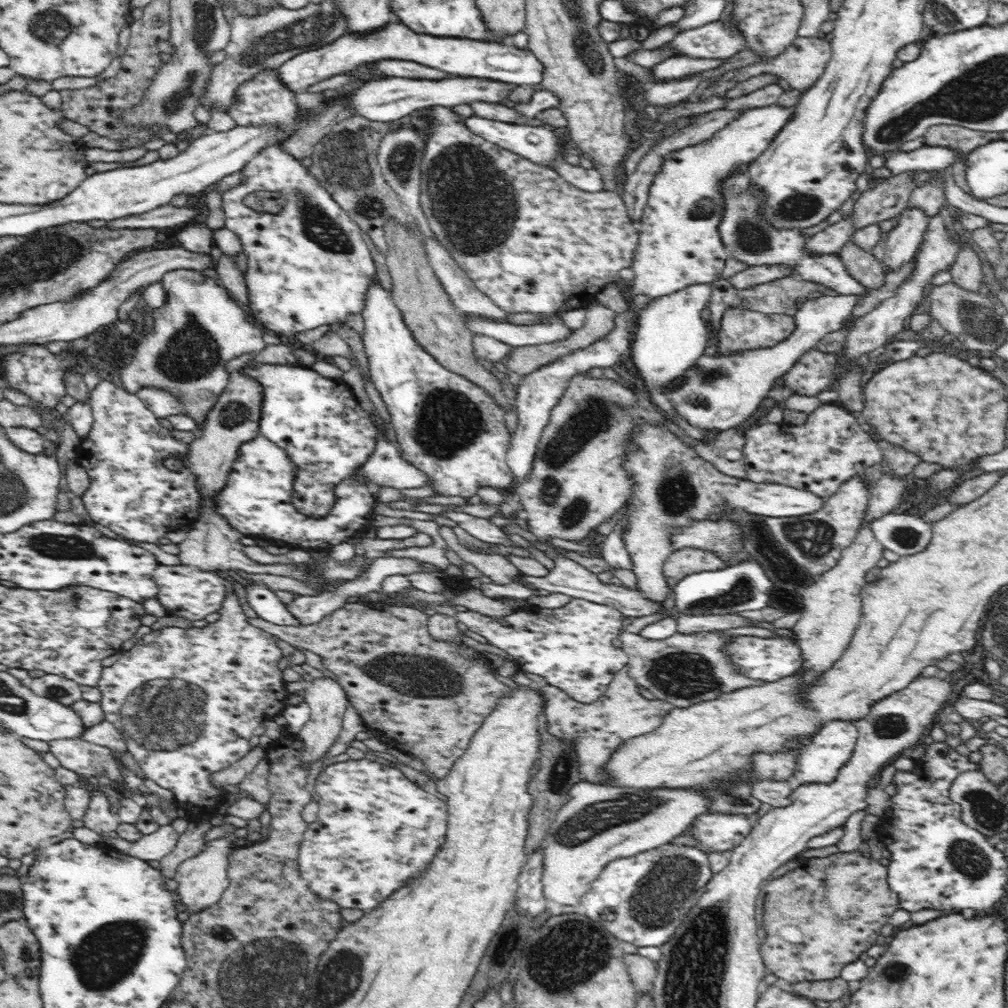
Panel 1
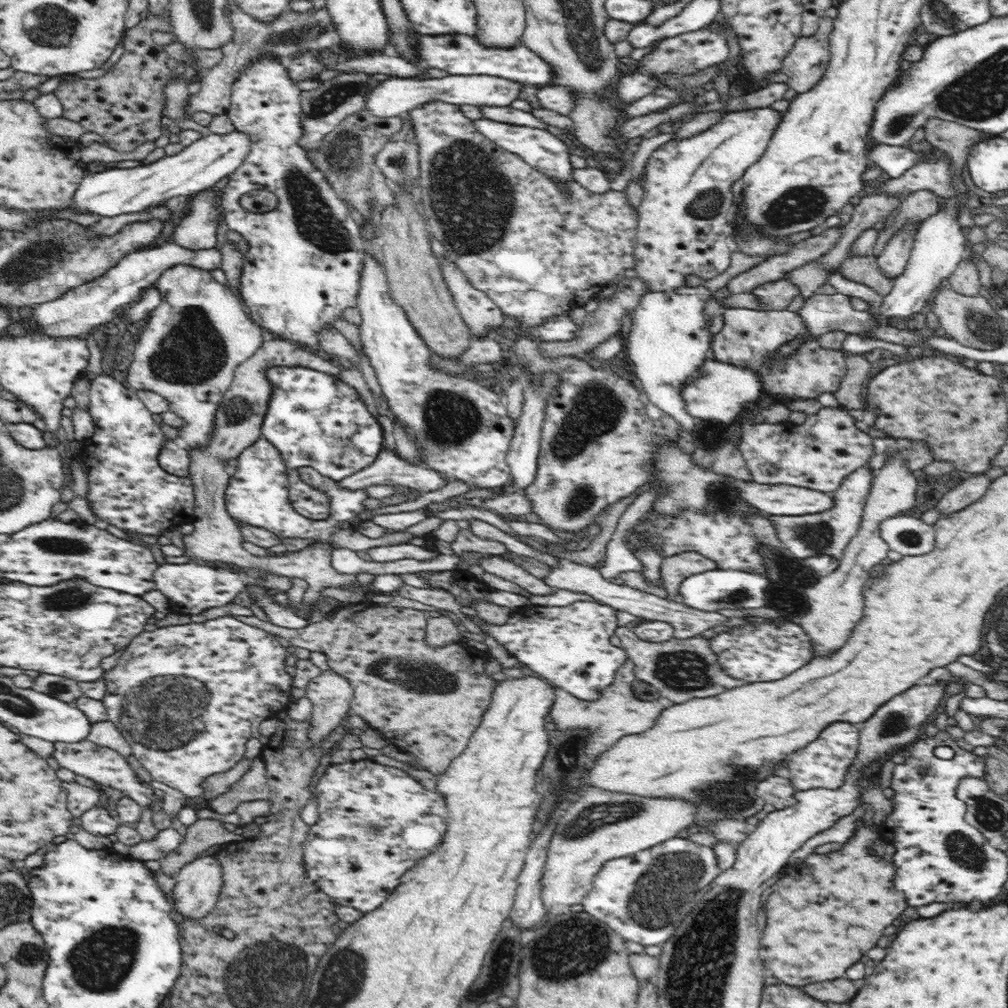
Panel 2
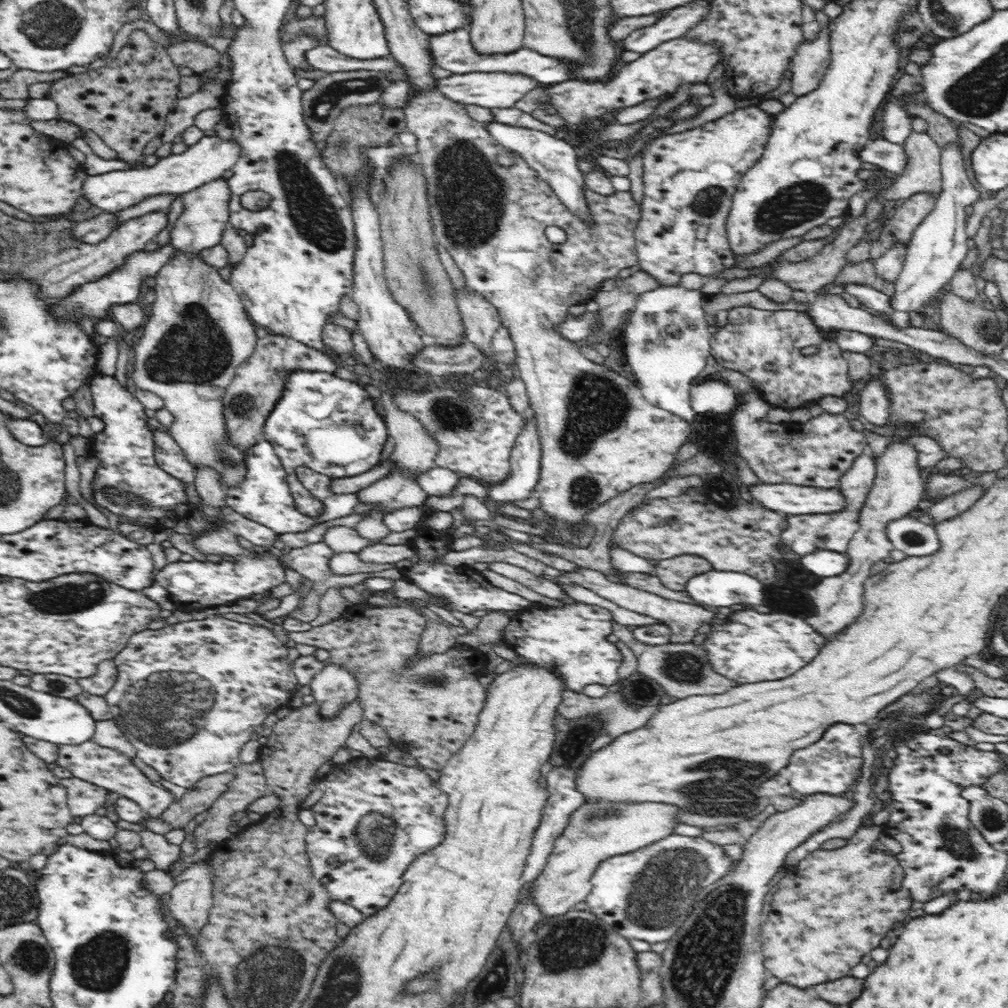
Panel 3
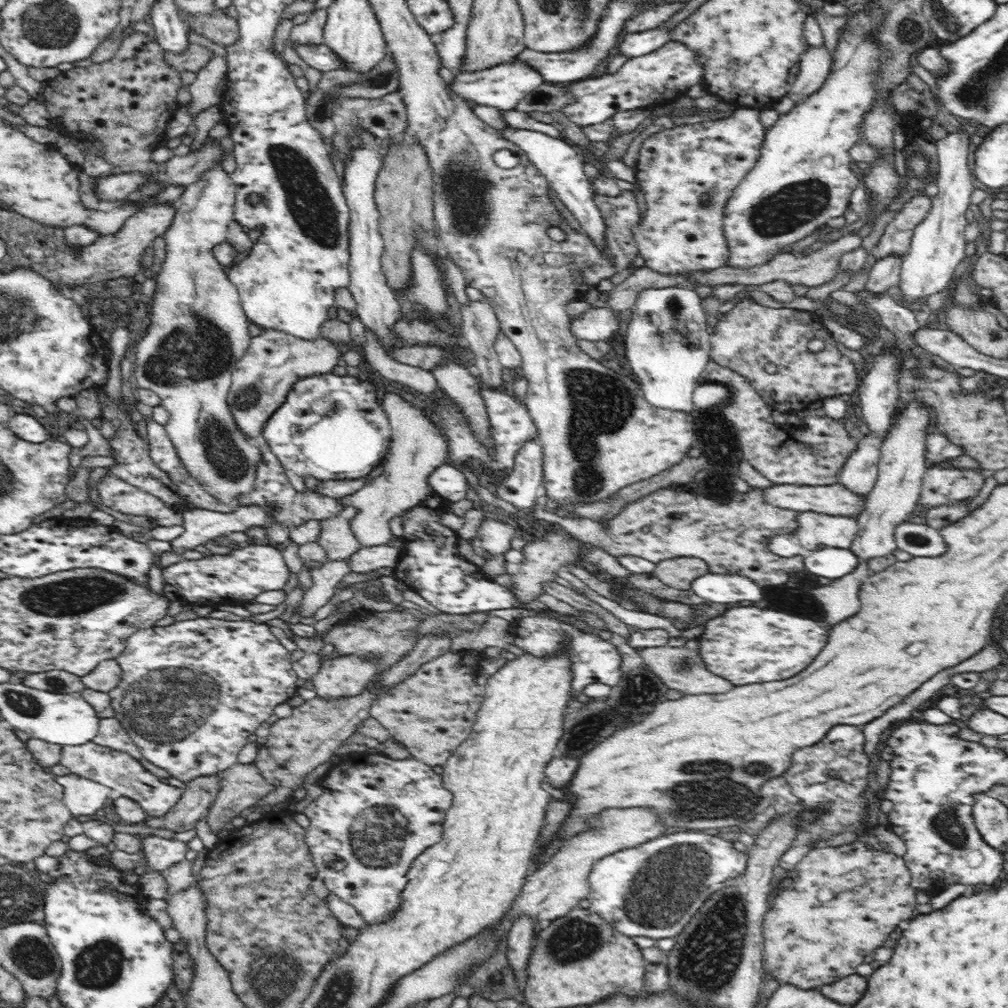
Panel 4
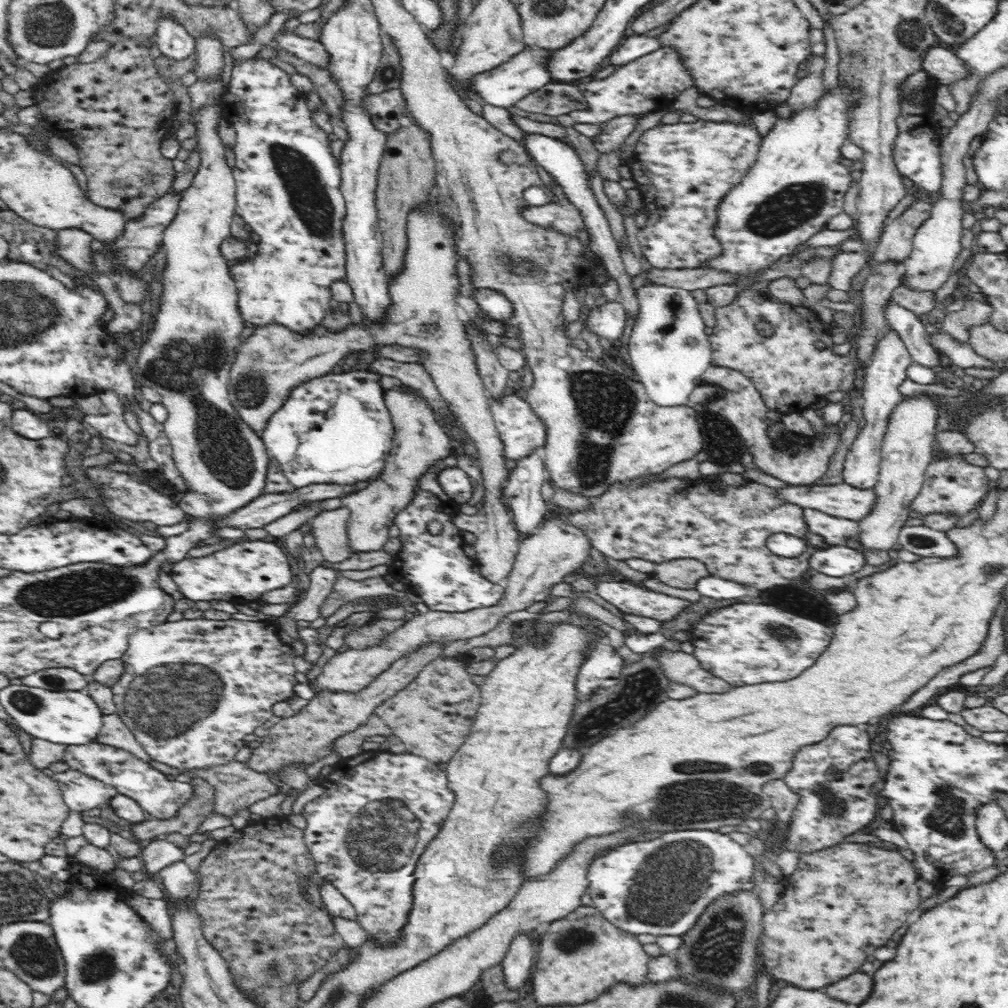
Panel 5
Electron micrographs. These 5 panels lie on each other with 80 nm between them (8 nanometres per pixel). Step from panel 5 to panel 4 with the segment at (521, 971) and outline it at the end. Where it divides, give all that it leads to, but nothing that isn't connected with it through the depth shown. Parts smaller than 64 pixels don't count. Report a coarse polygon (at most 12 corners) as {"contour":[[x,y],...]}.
{"contour":[[514,920],[507,939],[513,972],[526,970],[532,952],[534,920]]}

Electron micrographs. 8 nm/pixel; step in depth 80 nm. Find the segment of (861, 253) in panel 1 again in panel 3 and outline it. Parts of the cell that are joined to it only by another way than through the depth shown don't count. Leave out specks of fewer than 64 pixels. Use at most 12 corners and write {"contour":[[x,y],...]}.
{"contour":[[872,258],[847,262],[833,284],[866,285],[887,296],[894,283],[876,274]]}

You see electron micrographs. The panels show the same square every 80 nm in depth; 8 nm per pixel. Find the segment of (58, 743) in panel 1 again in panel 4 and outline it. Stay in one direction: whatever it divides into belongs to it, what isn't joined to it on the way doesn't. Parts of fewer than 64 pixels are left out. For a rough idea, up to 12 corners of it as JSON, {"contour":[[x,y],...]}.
{"contour":[[94,741],[62,746],[71,774],[164,816],[182,788],[127,752]]}

